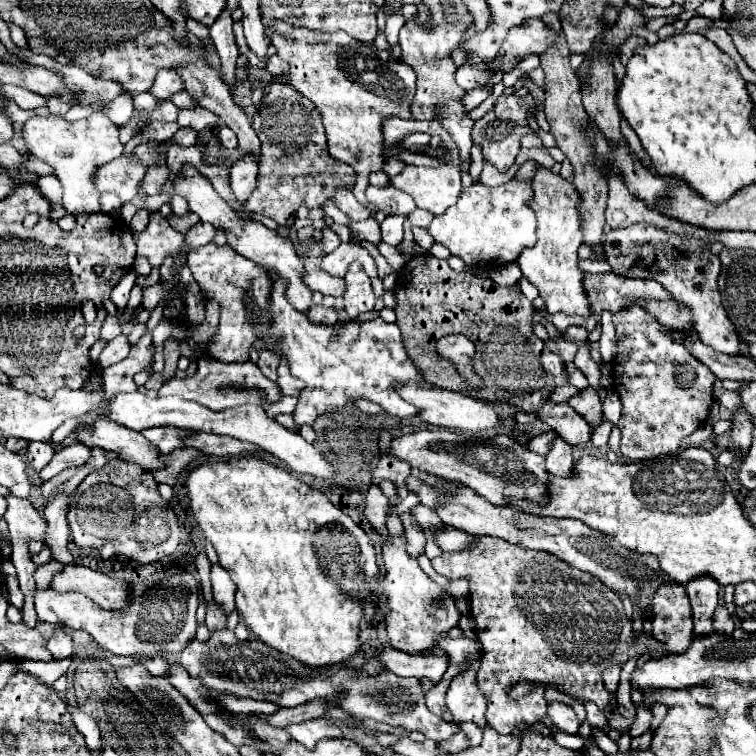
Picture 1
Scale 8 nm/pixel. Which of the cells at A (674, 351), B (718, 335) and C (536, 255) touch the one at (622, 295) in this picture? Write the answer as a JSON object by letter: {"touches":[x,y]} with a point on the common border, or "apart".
{"A":{"touches":[623,308]},"B":{"touches":[646,278]},"C":{"touches":[587,294]}}

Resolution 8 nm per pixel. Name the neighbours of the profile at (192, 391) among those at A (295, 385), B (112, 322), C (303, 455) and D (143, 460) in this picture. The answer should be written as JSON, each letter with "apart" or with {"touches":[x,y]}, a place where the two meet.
{"A":{"touches":[279,388]},"B":"apart","C":{"touches":[209,407]},"D":"apart"}

